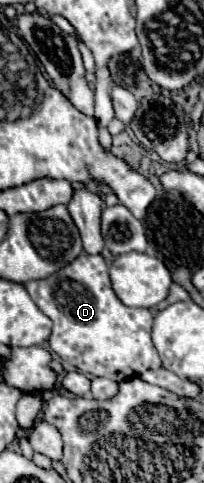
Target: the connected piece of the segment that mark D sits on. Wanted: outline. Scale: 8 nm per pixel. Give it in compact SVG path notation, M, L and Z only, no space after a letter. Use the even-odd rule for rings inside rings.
M80 254L48 278L26 282L24 288L34 304L52 320L50 348L64 362L76 366L78 372L122 382L144 370L160 368L160 358L150 338L150 310L128 308L116 298L100 254Z

